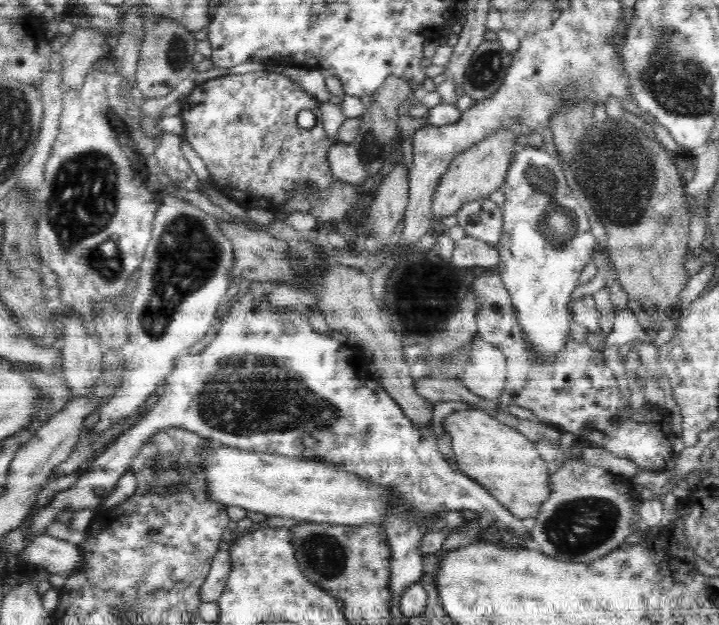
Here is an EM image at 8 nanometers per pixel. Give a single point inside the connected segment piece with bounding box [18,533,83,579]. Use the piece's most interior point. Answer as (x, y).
(61, 557)

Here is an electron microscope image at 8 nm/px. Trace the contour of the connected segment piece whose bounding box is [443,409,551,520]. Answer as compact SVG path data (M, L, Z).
M480 409L452 412L443 420L443 430L451 436L460 472L476 480L514 517L522 520L539 514L542 502L551 496L550 470L526 435Z

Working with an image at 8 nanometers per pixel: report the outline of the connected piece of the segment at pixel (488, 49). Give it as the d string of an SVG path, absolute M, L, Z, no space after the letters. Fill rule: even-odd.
M498 40L485 41L474 52L464 72L462 91L475 101L492 96L503 82L513 56L504 51Z

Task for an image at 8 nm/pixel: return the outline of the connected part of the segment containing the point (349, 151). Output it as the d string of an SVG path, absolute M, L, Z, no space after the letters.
M333 142L327 159L334 179L340 179L361 188L370 178L366 167L362 167L357 148L353 144Z

